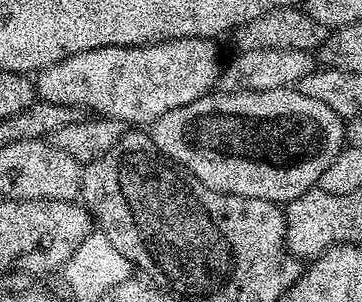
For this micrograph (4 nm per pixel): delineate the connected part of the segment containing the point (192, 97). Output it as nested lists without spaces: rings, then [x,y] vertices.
[[[190,36],[180,40],[166,40],[160,44],[142,44],[132,48],[129,46],[109,46],[108,48],[98,48],[97,50],[85,50],[81,54],[73,54],[61,62],[39,69],[33,83],[39,100],[80,110],[88,108],[91,111],[88,113],[98,114],[100,117],[112,120],[122,120],[124,125],[127,126],[150,126],[155,123],[157,118],[161,118],[161,114],[169,114],[169,110],[177,110],[177,106],[189,106],[189,102],[197,102],[197,98],[208,95],[216,87],[221,71],[221,59],[219,60],[219,48],[215,44],[218,43],[214,39],[205,36]]]

